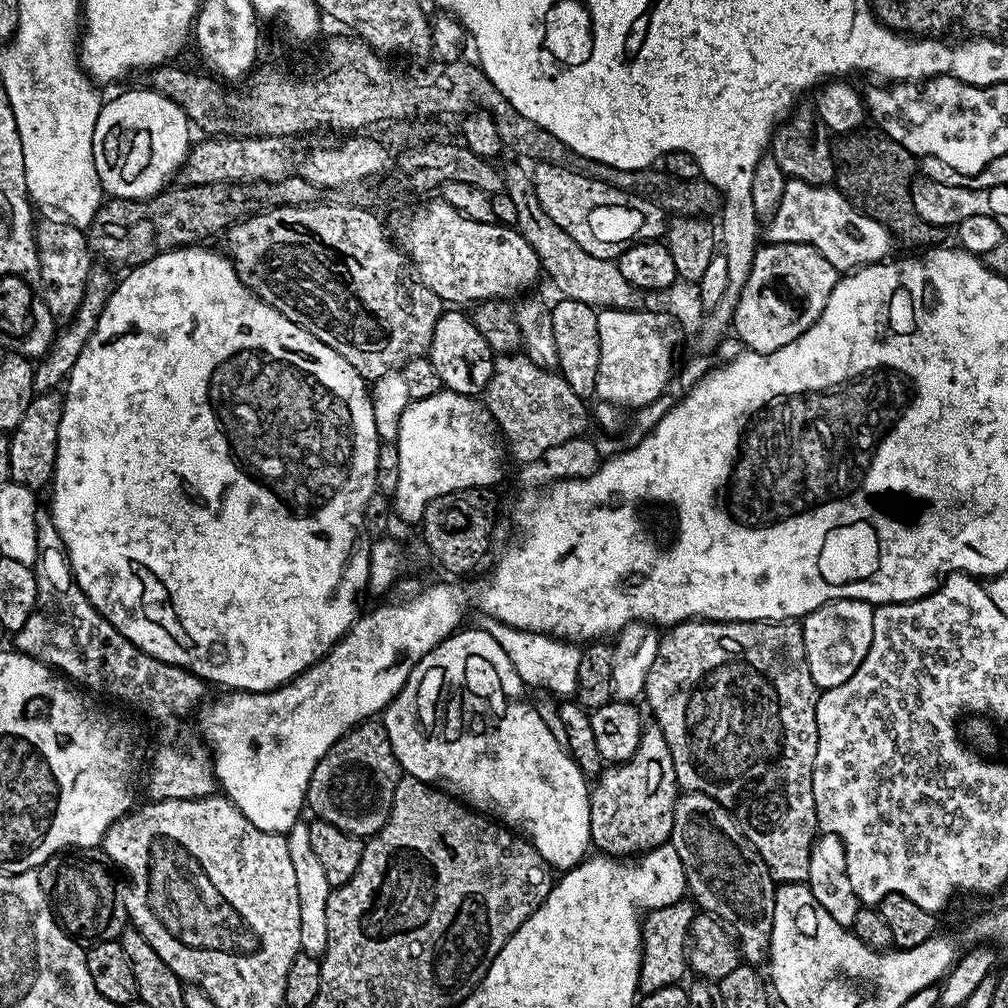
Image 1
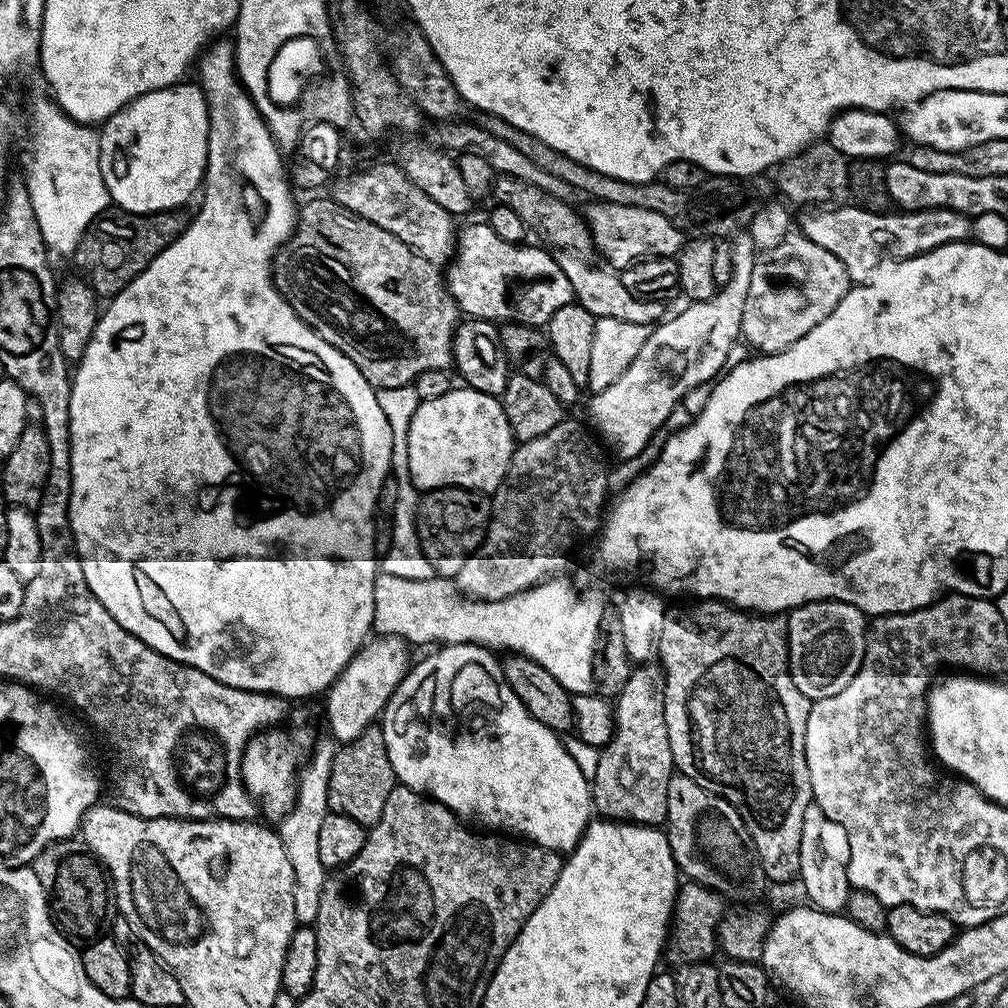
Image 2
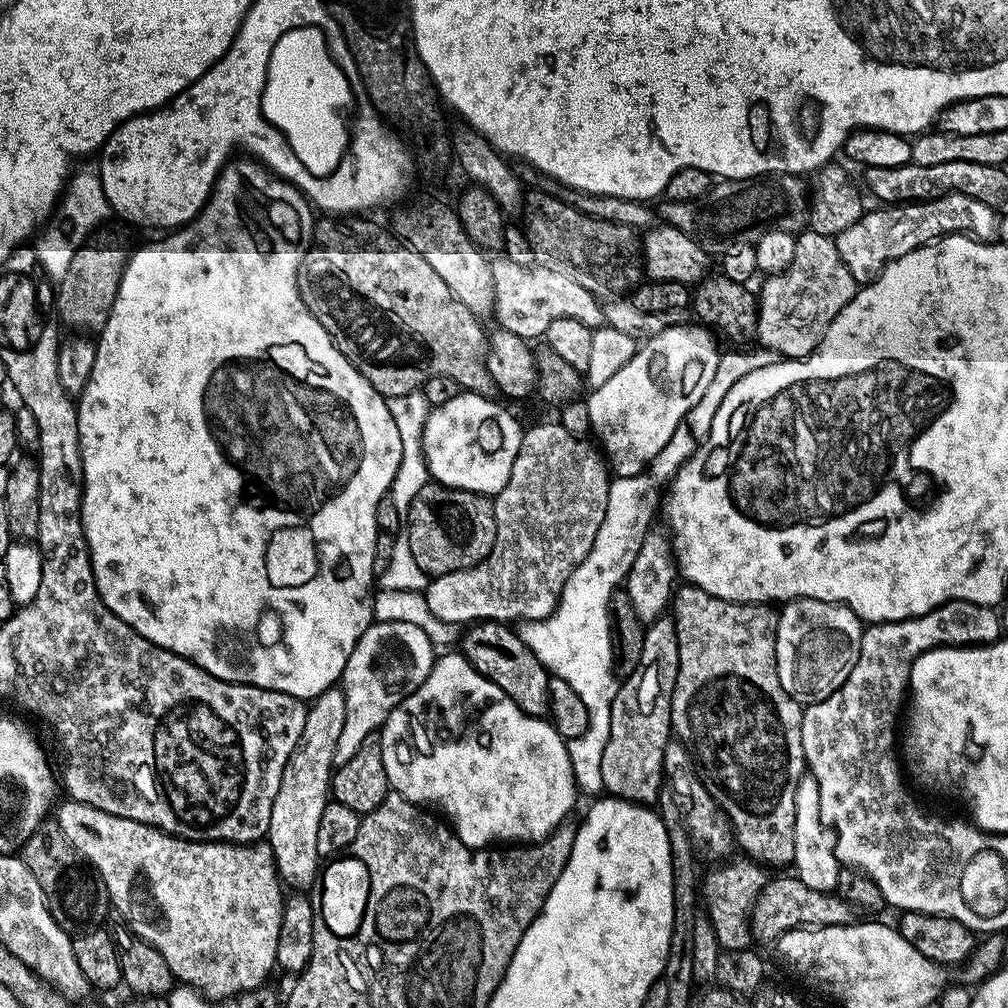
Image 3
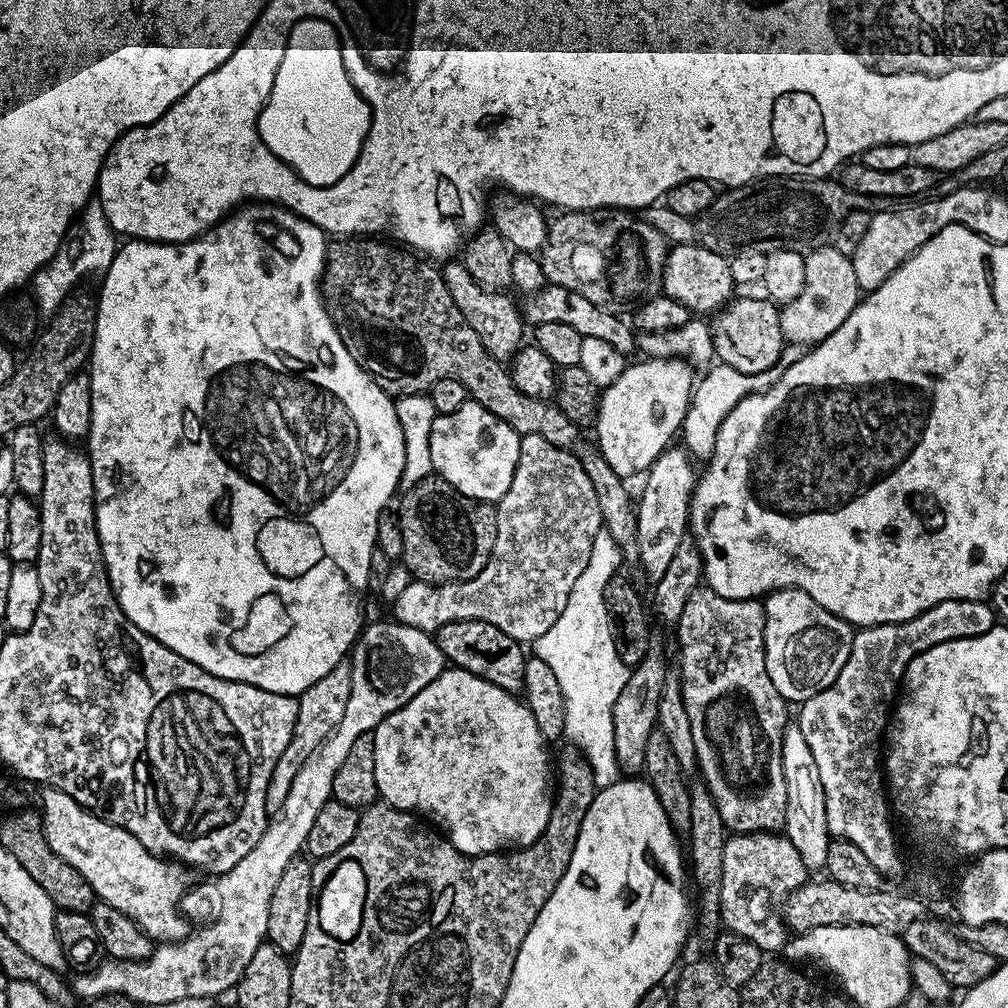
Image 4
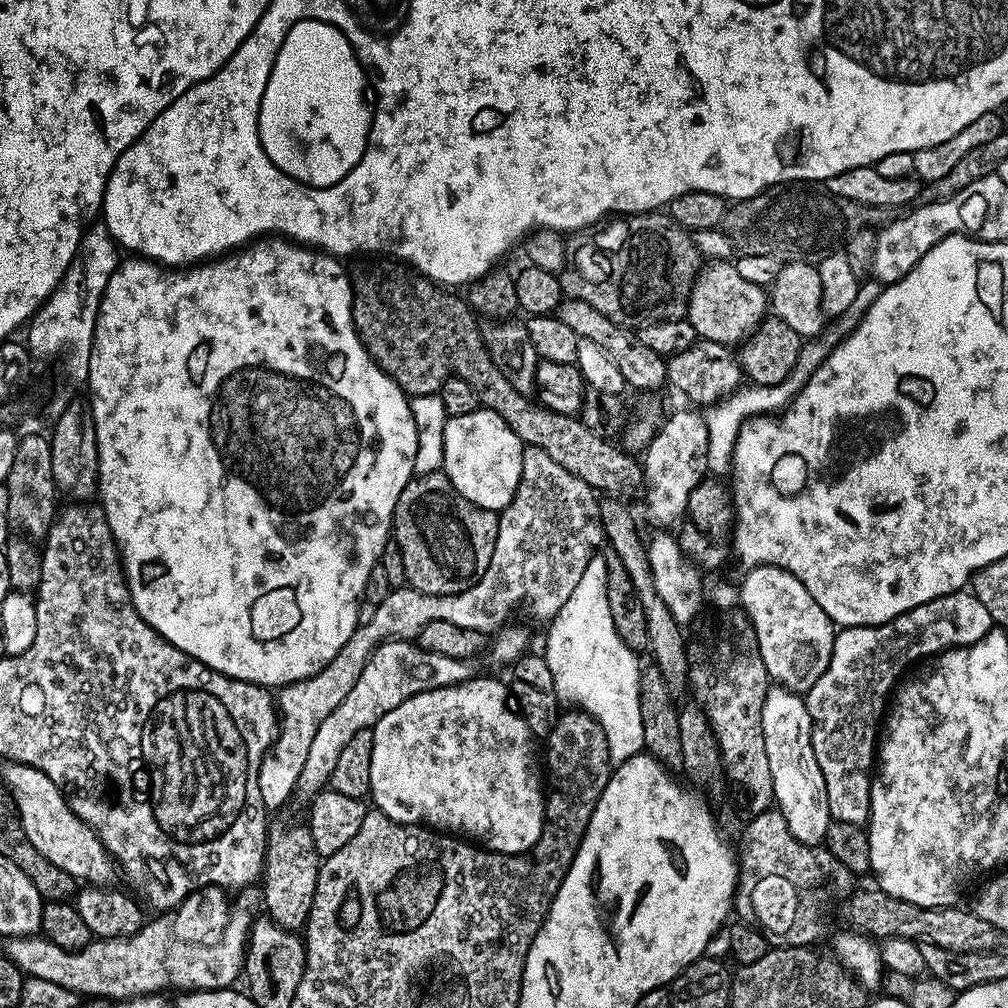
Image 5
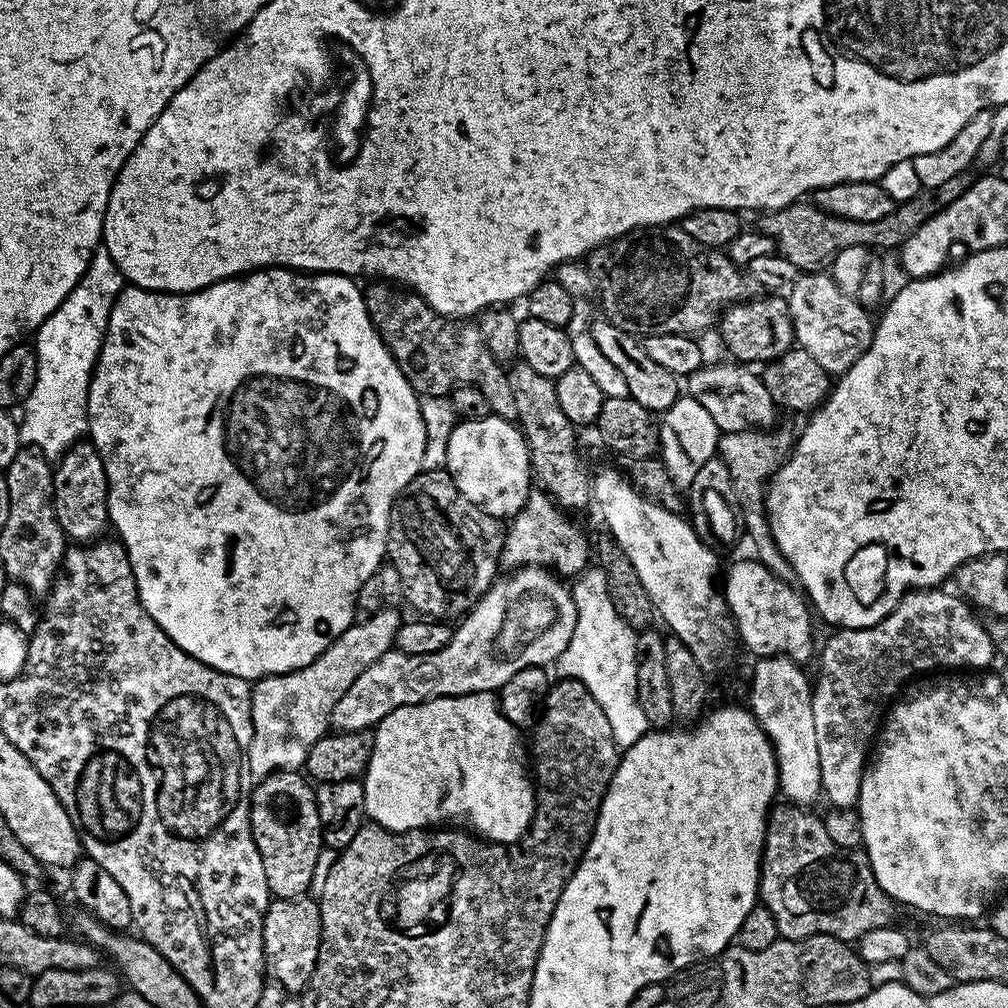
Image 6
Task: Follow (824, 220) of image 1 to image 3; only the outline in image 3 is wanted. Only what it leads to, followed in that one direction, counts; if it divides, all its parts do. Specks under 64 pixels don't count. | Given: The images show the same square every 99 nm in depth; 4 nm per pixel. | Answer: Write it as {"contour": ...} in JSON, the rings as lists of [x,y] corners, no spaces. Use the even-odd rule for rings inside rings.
{"contour":[[[951,192],[942,198],[917,200],[915,204],[876,206],[873,212],[872,209],[865,211],[854,226],[842,230],[834,239],[838,254],[842,254],[842,262],[846,262],[857,285],[863,286],[875,280],[886,264],[902,258],[902,254],[910,254],[941,236],[953,234],[970,236],[973,240],[995,241],[998,237],[998,213],[986,206],[986,202],[978,202],[978,198]]]}

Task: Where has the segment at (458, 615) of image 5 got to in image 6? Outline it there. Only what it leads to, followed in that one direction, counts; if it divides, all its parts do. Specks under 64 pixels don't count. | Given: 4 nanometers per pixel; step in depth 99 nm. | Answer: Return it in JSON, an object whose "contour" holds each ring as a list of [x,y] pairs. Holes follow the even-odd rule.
{"contour":[[[529,491],[522,510],[517,516],[511,517],[509,524],[512,525],[509,528],[507,525],[504,549],[500,552],[501,565],[505,569],[508,567],[508,570],[525,566],[551,566],[561,577],[579,577],[589,567],[590,540],[580,533],[578,525],[571,524],[567,518],[546,491]],[[385,606],[367,618],[360,618],[364,620],[357,619],[330,646],[326,646],[326,650],[318,654],[310,666],[277,676],[263,676],[252,684],[252,741],[246,750],[246,772],[249,777],[263,778],[272,772],[295,772],[307,765],[310,750],[329,731],[338,698],[342,698],[342,694],[346,694],[346,690],[358,682],[358,674],[374,666],[374,662],[378,662],[378,658],[387,652],[393,651],[402,623],[400,614],[397,609]]]}

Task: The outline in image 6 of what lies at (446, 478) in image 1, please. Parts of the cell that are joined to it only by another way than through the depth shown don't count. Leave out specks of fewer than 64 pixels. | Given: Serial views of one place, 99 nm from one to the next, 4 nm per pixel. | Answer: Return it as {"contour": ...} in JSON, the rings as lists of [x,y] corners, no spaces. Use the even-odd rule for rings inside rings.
{"contour":[[[494,415],[460,420],[450,434],[446,458],[446,471],[452,475],[458,490],[486,514],[511,518],[517,516],[527,502],[534,484],[531,458],[524,435],[513,421]]]}

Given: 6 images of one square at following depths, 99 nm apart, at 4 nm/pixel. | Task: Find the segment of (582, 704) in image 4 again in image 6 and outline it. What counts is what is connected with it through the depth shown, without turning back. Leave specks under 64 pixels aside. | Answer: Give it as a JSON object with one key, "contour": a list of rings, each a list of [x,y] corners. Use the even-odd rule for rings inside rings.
{"contour":[[[602,570],[592,571],[585,571],[571,585],[570,591],[576,607],[574,634],[566,650],[562,650],[559,660],[555,661],[554,668],[560,671],[561,677],[582,682],[582,686],[594,694],[598,706],[602,706],[610,722],[617,748],[623,750],[634,746],[634,742],[641,740],[650,728],[646,714],[642,714],[642,706],[638,706],[634,658],[637,633],[620,617],[618,610],[614,610],[606,574]]]}

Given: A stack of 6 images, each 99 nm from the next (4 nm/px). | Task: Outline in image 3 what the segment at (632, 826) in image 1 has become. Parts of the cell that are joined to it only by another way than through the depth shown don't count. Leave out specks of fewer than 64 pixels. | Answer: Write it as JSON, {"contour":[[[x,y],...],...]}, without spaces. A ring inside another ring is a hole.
{"contour":[[[665,614],[645,627],[640,664],[617,687],[610,710],[610,738],[602,750],[604,792],[617,800],[652,806],[665,787],[664,755],[672,731],[672,695],[678,678],[676,621]]]}

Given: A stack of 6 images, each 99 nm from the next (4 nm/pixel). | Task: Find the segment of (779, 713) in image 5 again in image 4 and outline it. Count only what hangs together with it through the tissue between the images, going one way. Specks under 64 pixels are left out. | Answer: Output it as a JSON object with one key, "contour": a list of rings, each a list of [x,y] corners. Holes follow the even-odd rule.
{"contour":[[[792,722],[782,738],[782,768],[786,774],[786,822],[783,831],[788,840],[794,842],[794,850],[798,850],[802,862],[809,870],[823,869],[828,862],[828,841],[830,833],[826,822],[826,794],[822,790],[822,778],[818,778],[818,765],[814,763],[814,754],[810,754],[810,745],[802,735],[799,723]]]}

